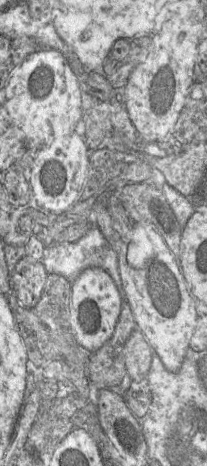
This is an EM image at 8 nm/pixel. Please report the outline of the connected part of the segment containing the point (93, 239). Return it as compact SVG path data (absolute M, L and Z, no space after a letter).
M92 225L88 232L76 242L54 243L45 247L42 263L48 274L59 274L70 281L73 281L88 267L99 267L111 276L117 289L123 287L119 273L117 246L107 241L95 225Z

